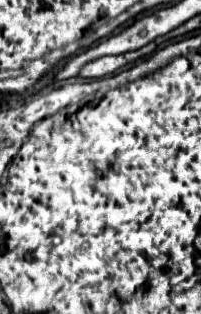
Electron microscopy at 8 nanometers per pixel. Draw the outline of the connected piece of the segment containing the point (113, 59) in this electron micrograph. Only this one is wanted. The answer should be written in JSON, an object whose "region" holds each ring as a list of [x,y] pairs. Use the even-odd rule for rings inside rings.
{"region":[[[147,44],[145,48],[133,50],[133,52],[125,52],[125,54],[117,54],[117,56],[103,56],[99,60],[85,64],[85,68],[81,70],[79,76],[83,76],[83,78],[103,78],[107,74],[113,74],[113,72],[125,68],[127,64],[133,64],[135,60],[139,60],[143,56],[153,54],[155,48],[157,48],[155,44]]]}

